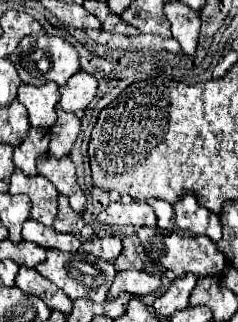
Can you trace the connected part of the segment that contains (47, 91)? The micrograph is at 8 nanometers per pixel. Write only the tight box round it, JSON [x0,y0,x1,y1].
[18,82,58,128]

